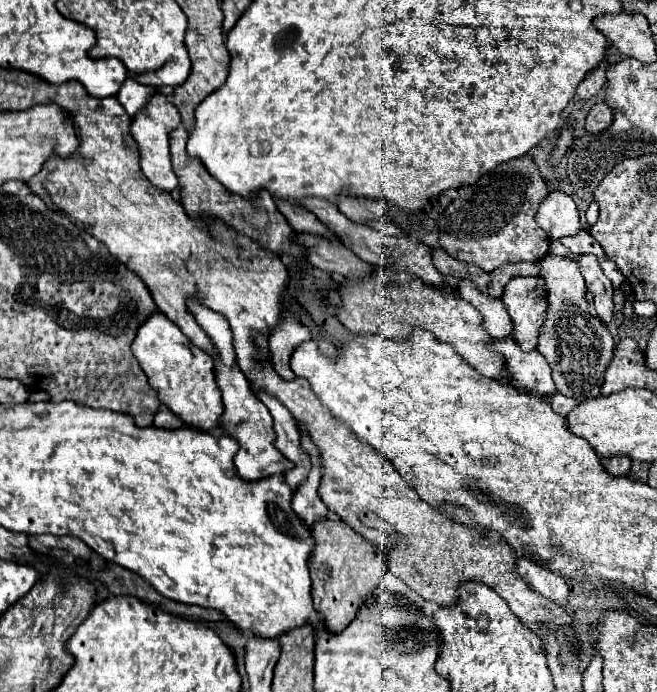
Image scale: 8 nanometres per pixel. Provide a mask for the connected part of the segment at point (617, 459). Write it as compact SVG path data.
M609 456L609 458L601 458L601 464L607 468L607 472L611 472L613 476L621 476L627 474L631 468L631 458L627 456Z

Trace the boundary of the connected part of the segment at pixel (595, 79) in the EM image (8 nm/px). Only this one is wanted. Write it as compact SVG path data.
M603 60L595 70L591 70L591 72L583 78L583 82L577 86L577 98L587 100L587 98L595 96L595 94L603 88L607 66L609 66L609 62L607 62L607 60Z

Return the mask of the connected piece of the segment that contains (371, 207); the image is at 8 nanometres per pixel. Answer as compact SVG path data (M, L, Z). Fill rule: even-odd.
M339 196L337 208L355 224L371 224L375 220L383 220L389 212L387 204L381 200L351 200L351 196Z

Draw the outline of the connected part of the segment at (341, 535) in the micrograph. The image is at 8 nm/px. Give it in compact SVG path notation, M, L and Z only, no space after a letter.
M331 520L313 524L311 532L315 538L315 548L309 558L309 572L313 580L311 596L315 600L315 610L323 614L327 632L339 634L357 616L361 604L373 594L381 576L387 572L387 556L363 540L353 528Z

